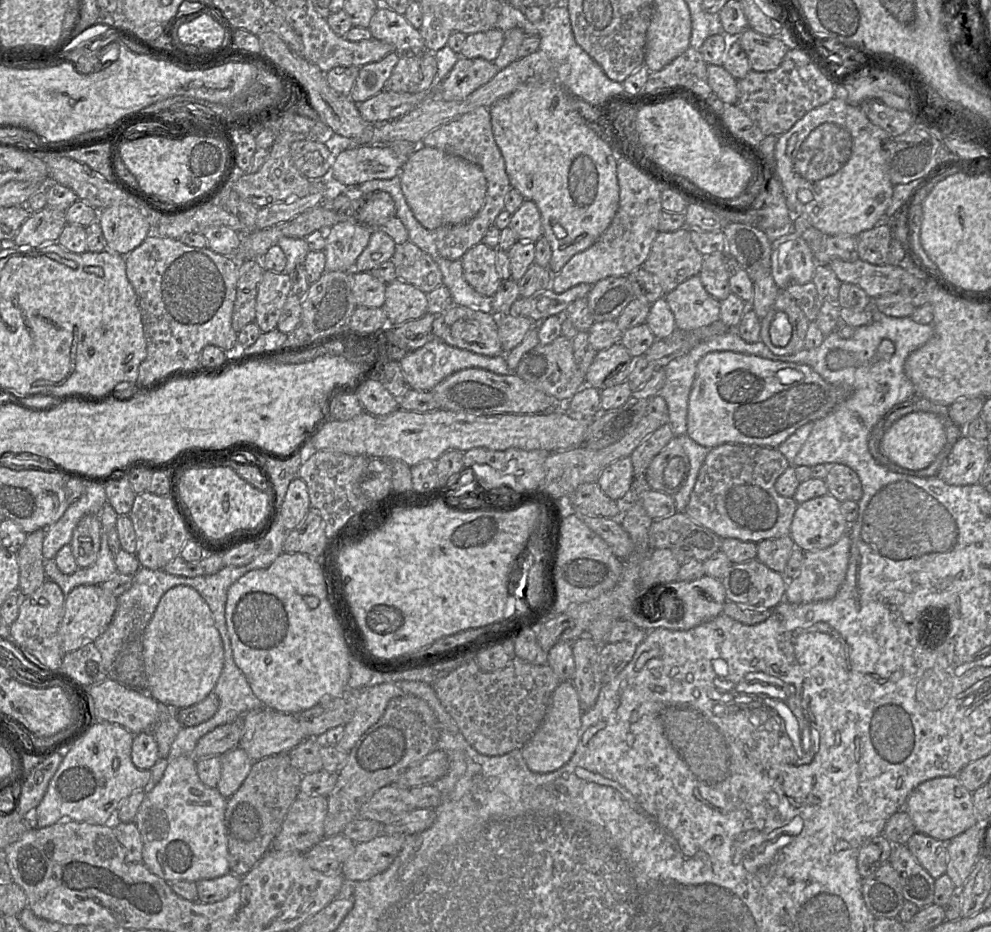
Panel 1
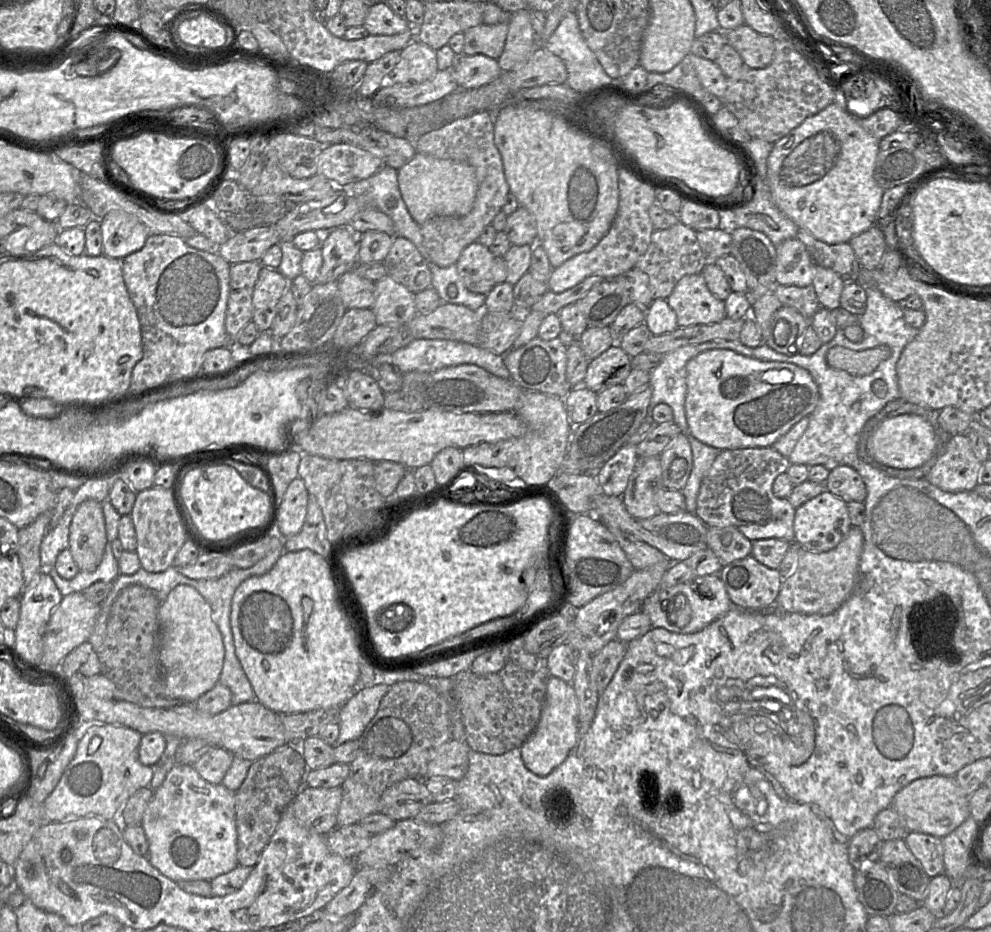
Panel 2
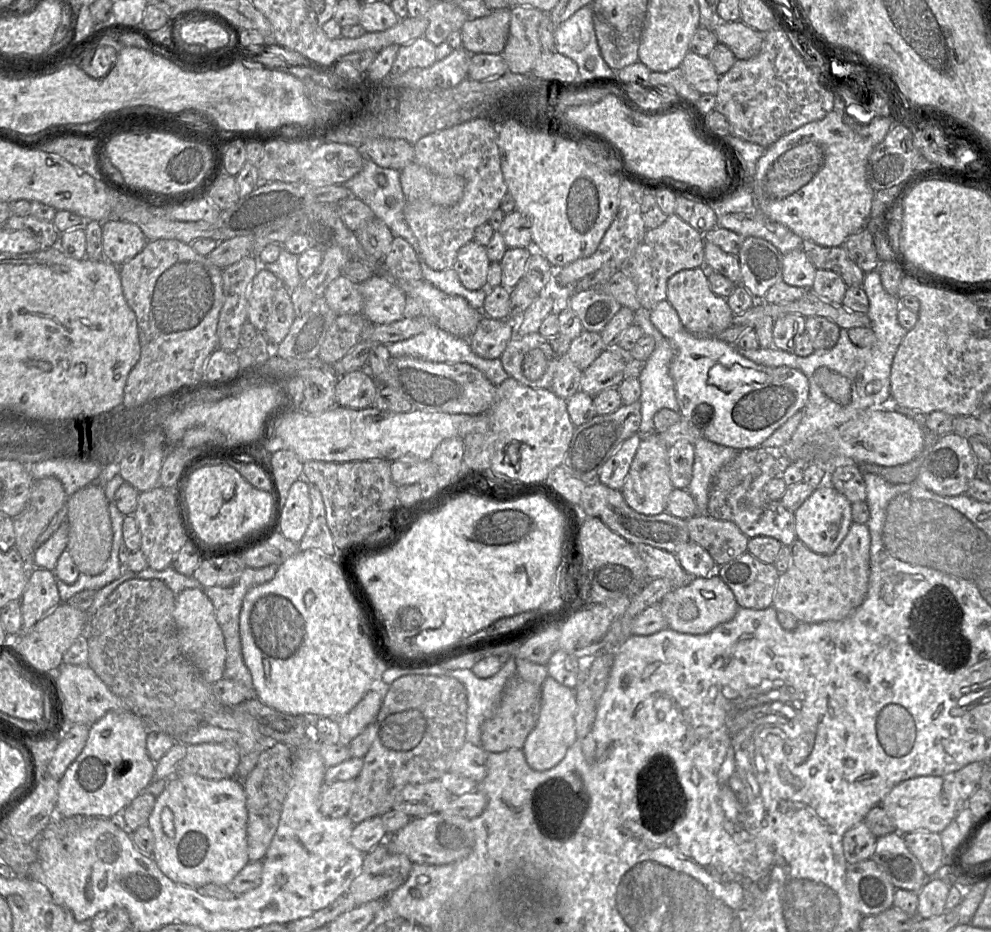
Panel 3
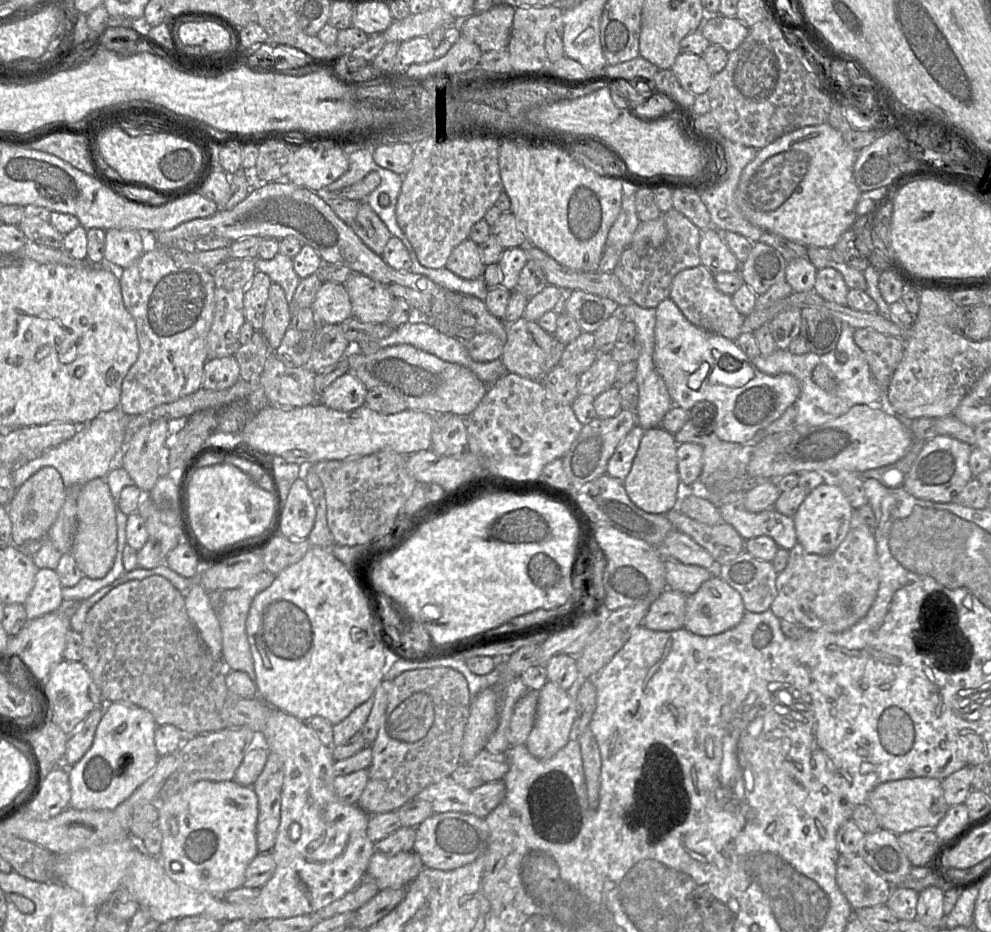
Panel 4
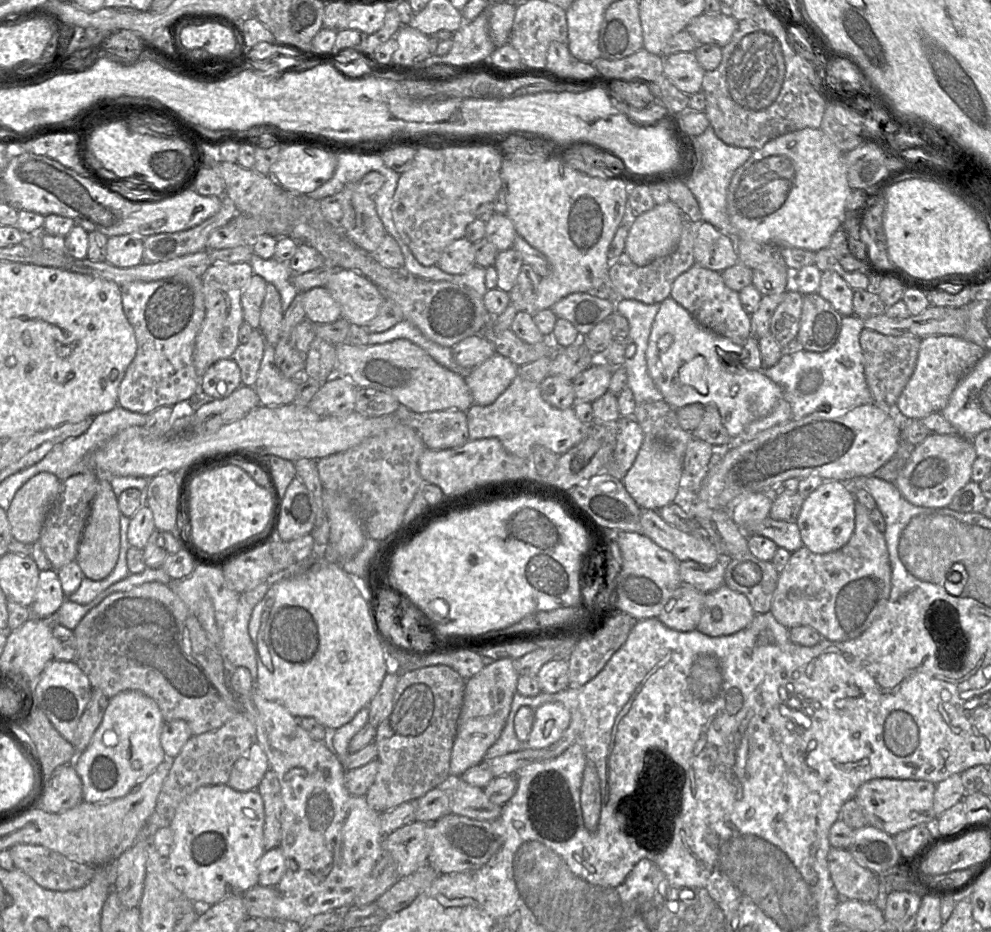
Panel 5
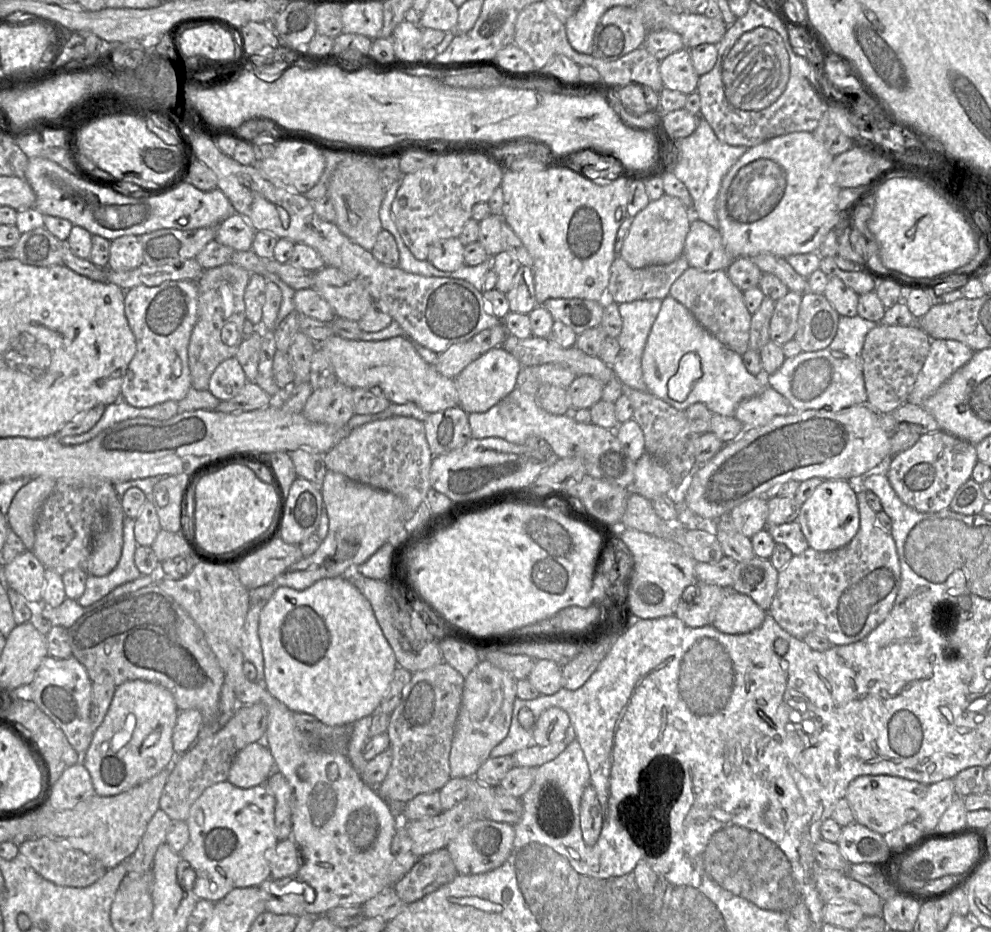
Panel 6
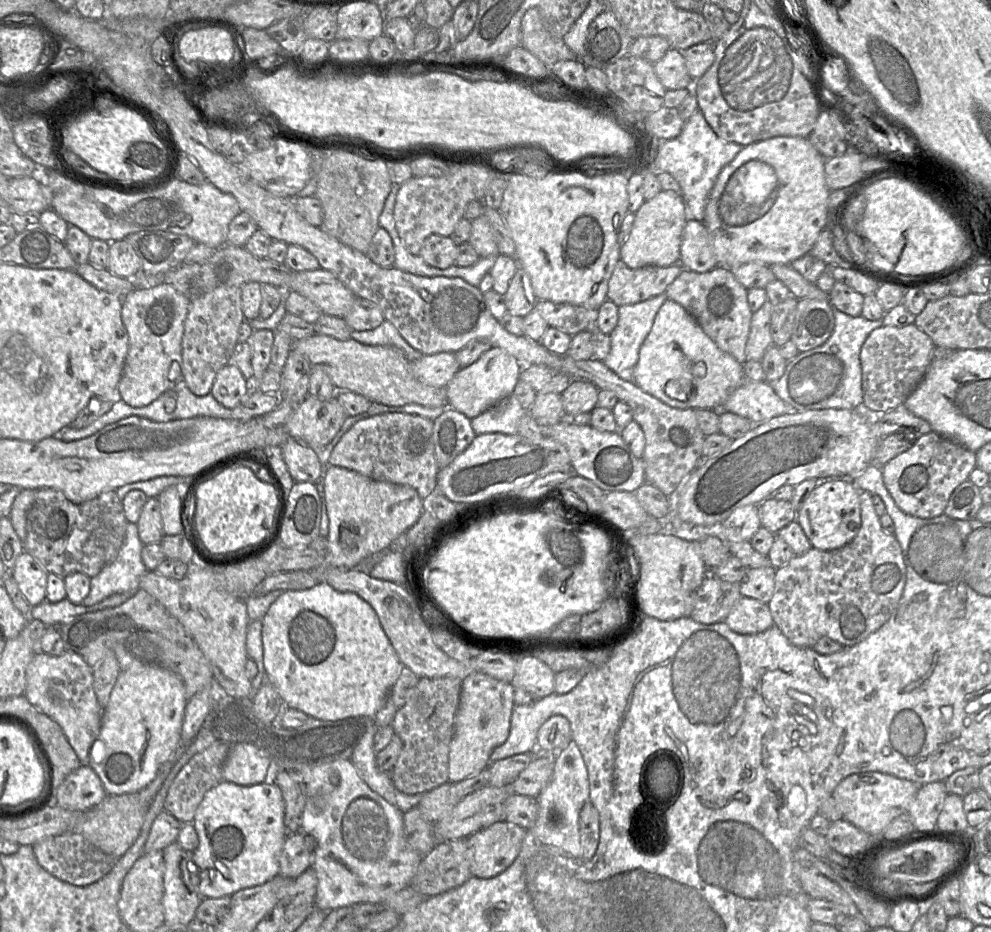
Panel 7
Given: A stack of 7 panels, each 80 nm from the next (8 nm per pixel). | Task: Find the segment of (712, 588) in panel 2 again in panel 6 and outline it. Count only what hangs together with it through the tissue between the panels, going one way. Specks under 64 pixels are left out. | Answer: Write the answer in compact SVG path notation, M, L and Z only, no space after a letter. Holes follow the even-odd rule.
M729 589L711 625L725 634L745 634L759 628L766 615L749 596Z

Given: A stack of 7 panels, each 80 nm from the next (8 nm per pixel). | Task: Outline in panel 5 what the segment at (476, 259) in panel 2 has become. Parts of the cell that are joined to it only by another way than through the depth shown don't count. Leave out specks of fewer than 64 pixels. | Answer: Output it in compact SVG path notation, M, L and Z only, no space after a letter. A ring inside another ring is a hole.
M465 237L450 243L441 253L436 266L448 274L464 274L475 264L473 243Z

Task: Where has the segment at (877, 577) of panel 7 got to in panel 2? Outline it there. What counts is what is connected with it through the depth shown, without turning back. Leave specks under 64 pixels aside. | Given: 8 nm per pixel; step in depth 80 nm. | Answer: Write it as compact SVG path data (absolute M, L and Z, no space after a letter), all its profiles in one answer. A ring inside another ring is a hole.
M855 526L835 548L827 552L810 552L797 545L797 568L791 576L783 579L774 606L782 612L805 615L828 615L838 610L851 596L858 582L863 544L863 532Z

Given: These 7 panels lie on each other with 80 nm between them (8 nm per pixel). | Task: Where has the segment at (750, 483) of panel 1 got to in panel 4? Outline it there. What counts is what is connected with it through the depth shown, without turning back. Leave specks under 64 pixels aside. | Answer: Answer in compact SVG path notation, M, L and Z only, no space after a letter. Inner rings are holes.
M744 491L733 492L721 500L718 509L724 522L732 525L744 540L768 536L777 543L779 548L790 551L798 542L794 519L777 512L774 507L758 513L748 511L744 506L745 493Z

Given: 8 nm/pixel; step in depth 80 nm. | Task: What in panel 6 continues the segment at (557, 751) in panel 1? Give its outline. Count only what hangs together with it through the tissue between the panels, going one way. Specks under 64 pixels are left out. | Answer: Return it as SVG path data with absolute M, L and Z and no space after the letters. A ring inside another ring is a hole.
M557 707L545 710L537 719L533 728L533 744L548 746L563 740L571 732L568 714Z

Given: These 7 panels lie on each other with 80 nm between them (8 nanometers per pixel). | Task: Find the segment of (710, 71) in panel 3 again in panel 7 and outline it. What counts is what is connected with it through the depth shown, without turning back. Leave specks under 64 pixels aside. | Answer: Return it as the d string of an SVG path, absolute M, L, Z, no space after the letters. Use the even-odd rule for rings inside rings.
M670 48L654 63L654 71L666 90L691 88L693 78L689 75L682 51Z

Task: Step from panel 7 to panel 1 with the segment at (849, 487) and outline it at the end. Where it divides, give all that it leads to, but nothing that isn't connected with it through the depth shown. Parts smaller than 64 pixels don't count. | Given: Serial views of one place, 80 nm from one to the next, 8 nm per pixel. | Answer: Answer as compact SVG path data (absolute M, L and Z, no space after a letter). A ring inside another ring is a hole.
M828 493L798 505L790 536L796 548L807 552L832 546L848 531L841 503Z

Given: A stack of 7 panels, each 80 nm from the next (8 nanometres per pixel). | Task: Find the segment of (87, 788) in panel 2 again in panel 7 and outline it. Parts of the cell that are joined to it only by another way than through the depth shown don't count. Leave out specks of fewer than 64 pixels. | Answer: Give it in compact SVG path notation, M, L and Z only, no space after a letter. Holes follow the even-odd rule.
M143 666L121 671L111 691L107 706L103 709L100 732L90 749L89 766L100 777L106 792L109 795L138 792L146 787L157 775L160 766L165 763L175 750L181 745L181 730L184 719L184 711L188 699L185 694L183 681L172 671L157 666Z

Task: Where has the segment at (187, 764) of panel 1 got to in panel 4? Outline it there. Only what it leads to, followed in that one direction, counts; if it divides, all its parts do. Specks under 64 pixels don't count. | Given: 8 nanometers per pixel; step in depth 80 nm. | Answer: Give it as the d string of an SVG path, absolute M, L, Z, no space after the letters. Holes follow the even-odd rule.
M200 780L167 798L159 805L157 827L163 839L159 859L174 881L223 899L224 893L244 886L245 872L259 852L257 848L258 797L254 789L235 780Z

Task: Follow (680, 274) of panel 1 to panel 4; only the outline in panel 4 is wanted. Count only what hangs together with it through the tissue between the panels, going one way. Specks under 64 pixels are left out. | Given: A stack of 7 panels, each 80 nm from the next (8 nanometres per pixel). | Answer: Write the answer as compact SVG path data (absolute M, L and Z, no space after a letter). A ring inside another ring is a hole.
M674 208L663 213L667 237L656 248L647 251L636 251L626 247L613 270L634 303L642 308L656 308L663 300L669 298L673 278L684 269L701 264L699 242L701 230L686 216Z

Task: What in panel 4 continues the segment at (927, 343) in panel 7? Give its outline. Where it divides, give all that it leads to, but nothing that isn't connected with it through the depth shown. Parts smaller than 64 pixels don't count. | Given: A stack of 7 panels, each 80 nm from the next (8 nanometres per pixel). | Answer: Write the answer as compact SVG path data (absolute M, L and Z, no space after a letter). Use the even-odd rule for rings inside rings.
M857 328L853 338L864 352L870 371L882 390L888 389L893 374L903 358L904 341L872 328Z

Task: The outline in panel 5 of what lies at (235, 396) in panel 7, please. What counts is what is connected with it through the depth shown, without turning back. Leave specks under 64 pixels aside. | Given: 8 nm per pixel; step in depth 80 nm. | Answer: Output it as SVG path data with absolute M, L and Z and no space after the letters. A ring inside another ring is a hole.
M230 357L215 362L200 378L199 392L210 398L226 398L242 386L241 371Z

